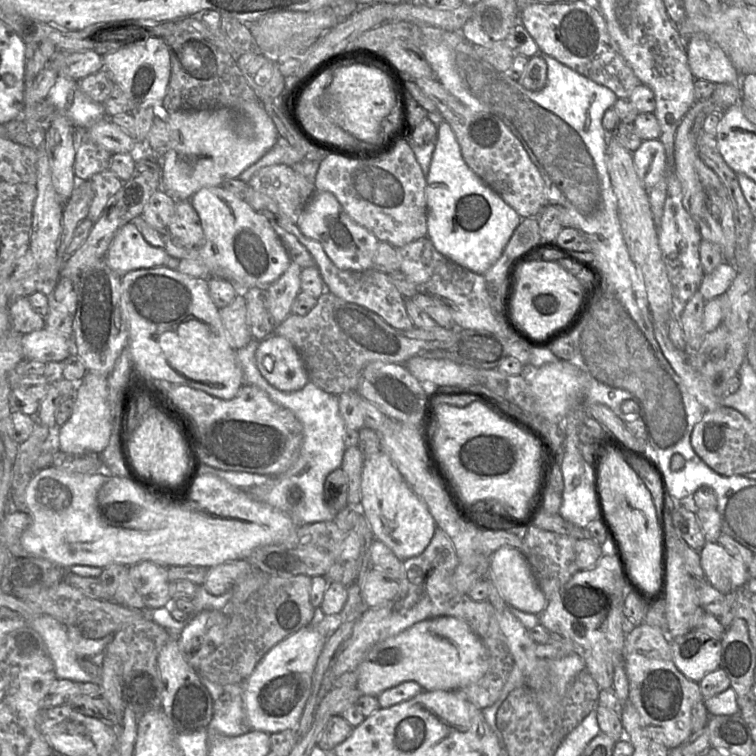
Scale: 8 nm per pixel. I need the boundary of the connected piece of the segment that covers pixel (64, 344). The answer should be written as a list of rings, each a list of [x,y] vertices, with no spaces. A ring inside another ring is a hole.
[[[45,327],[24,334],[22,347],[25,359],[42,363],[64,362],[72,354],[72,339],[66,339]]]

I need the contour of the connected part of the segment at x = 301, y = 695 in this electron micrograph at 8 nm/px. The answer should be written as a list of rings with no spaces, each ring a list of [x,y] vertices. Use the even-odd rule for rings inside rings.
[[[311,624],[288,636],[265,654],[242,684],[244,710],[250,729],[268,734],[296,729],[310,697],[315,667],[328,636]]]

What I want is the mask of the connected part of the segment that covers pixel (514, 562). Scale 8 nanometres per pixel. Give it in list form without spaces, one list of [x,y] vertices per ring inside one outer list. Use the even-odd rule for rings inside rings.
[[[503,546],[489,556],[489,581],[511,607],[535,615],[547,604],[542,589],[525,555],[519,550]]]

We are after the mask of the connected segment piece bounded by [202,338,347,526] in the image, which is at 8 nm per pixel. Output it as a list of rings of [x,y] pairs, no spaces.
[[[253,338],[245,347],[237,350],[244,383],[262,389],[274,402],[292,411],[299,419],[303,426],[303,441],[298,456],[288,470],[276,475],[223,471],[205,465],[202,473],[217,476],[250,497],[287,514],[297,526],[333,521],[337,512],[333,512],[324,502],[324,482],[329,473],[341,467],[347,448],[346,425],[339,412],[338,396],[325,392],[312,381],[295,392],[284,392],[273,387],[257,367],[256,351],[260,341]]]

